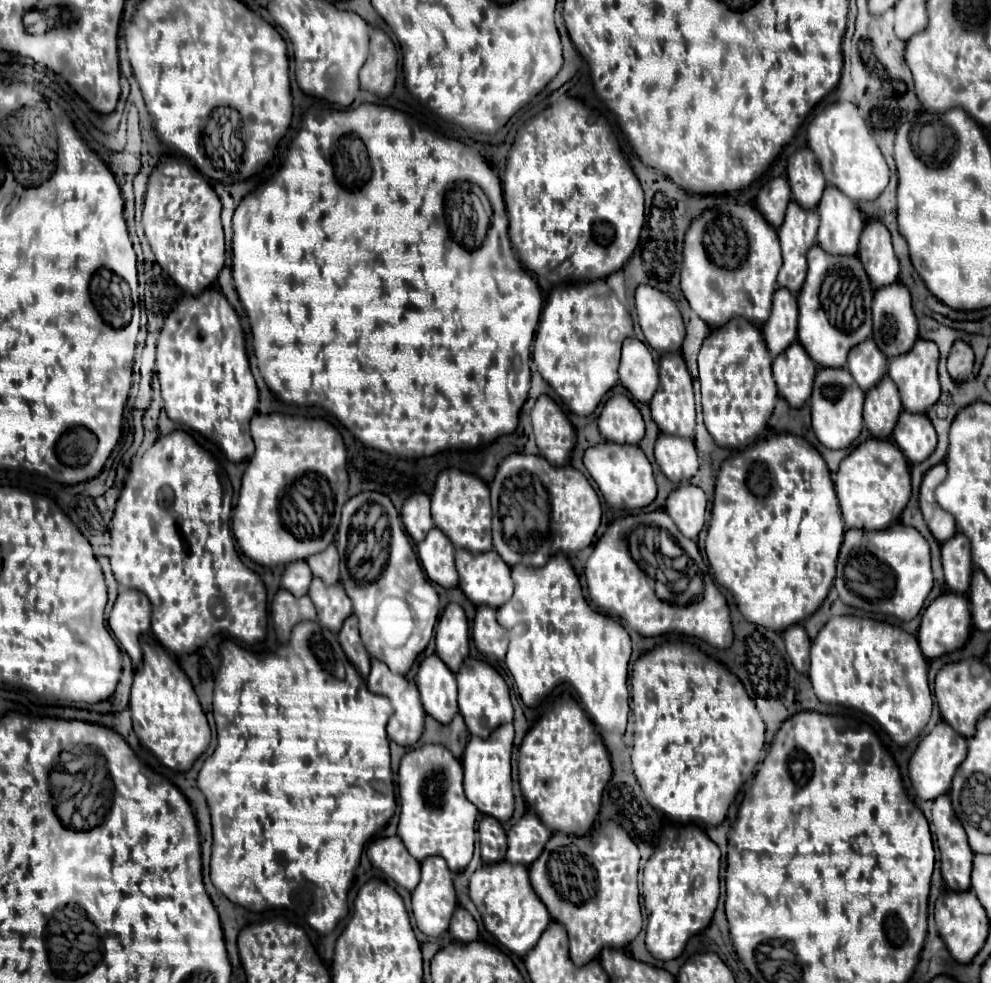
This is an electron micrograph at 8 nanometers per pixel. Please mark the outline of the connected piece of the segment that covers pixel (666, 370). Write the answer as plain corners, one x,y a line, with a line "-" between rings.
665,352
659,360
659,388
653,394
651,414
655,424
663,434
675,434
683,438
693,438
695,430
695,400
693,400
693,380
681,352

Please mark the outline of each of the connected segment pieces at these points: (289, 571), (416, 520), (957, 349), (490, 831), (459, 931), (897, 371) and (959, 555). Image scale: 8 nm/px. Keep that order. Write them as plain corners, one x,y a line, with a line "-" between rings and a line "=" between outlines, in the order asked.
295,560
285,566
285,572
281,576
281,588
287,588
293,596
303,596
303,594
307,594
311,578
313,578
313,574
307,568
307,562
=
417,492
409,496
401,508
401,520
407,530
407,534
419,542
427,532
433,528
433,520
429,514
429,496
423,492
=
955,340
949,360
947,360
947,370
955,382
963,382
971,376
973,370
973,350
967,342
=
483,816
479,820
479,840
481,840
481,858
485,864
505,860
507,840
501,822
493,816
=
457,906
451,918
449,932
457,942
473,942
477,938
477,922
463,906
=
919,338
913,344
913,348
905,352
903,356
895,356
889,360
887,374
897,384
903,408
907,408
907,412
927,412
927,408
935,404
935,400
939,400
941,388
939,388
939,378
937,378
937,362
939,362
937,344
923,338
=
957,532
953,538
941,544
941,558
943,558
943,570
945,570
945,582
949,590
965,594
971,582
971,552
969,552
969,540
961,532

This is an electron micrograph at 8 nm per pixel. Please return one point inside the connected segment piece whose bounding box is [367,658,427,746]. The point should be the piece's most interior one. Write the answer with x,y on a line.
408,722

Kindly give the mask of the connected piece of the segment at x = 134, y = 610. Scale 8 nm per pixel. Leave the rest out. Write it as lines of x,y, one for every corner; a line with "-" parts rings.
123,590
109,614
109,628
115,638
127,650
133,660
133,666
141,664
141,646
139,636
151,626
151,602
139,590

